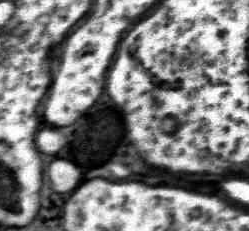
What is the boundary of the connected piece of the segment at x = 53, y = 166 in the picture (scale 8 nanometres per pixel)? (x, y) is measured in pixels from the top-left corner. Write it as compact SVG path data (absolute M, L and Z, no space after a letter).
M55 157L45 171L51 189L57 193L71 193L81 183L81 169L63 157Z

